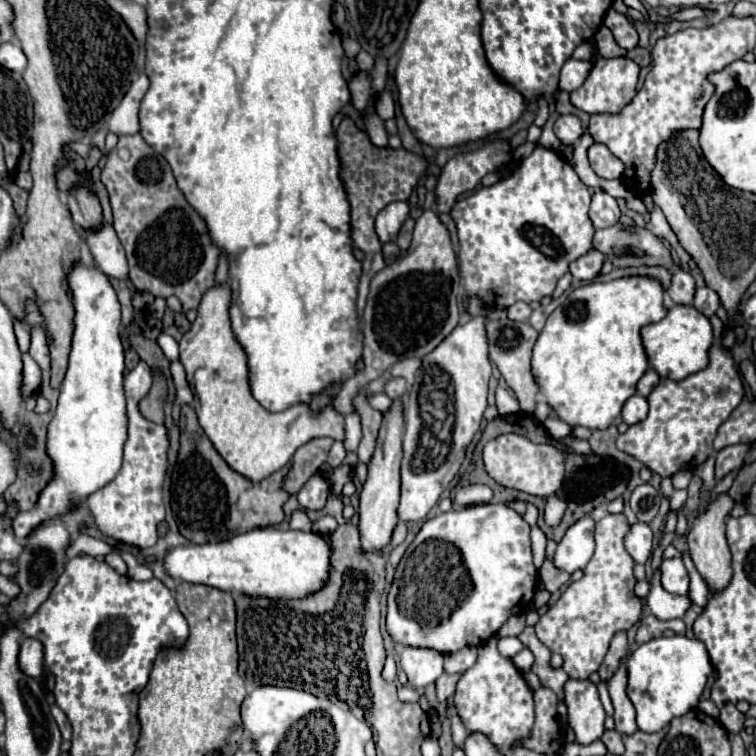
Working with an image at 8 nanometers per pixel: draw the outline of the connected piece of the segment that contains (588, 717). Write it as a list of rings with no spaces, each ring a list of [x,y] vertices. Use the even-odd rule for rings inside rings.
[[[568,680],[564,684],[564,702],[568,706],[568,722],[576,732],[578,744],[592,744],[604,734],[606,712],[598,698],[598,690],[590,680]]]

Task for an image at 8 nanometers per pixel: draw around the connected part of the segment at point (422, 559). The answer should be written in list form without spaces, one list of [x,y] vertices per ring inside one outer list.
[[[474,504],[426,520],[400,560],[396,596],[388,598],[386,628],[394,642],[432,648],[442,654],[464,646],[482,646],[514,614],[524,614],[536,592],[538,572],[532,562],[530,526],[506,504]]]

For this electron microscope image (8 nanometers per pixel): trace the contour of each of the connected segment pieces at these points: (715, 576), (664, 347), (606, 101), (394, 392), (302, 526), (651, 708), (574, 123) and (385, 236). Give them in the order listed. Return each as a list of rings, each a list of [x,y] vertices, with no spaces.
[[[720,494],[692,524],[692,528],[688,530],[688,546],[690,546],[690,556],[692,562],[696,566],[696,570],[700,572],[700,576],[704,578],[706,586],[710,588],[710,592],[720,592],[724,590],[730,580],[732,580],[732,554],[724,536],[724,528],[726,528],[726,514],[732,510],[734,500],[728,494]]]
[[[674,306],[674,308],[668,308],[666,318],[642,328],[642,340],[644,340],[650,366],[662,378],[684,380],[690,374],[696,374],[708,366],[714,332],[712,332],[710,320],[694,306]]]
[[[598,56],[586,82],[578,90],[570,92],[570,102],[586,114],[616,114],[634,100],[636,86],[638,86],[638,72],[640,72],[640,66],[626,56],[620,56],[620,58]]]
[[[390,378],[384,386],[384,392],[390,396],[390,398],[400,398],[404,392],[406,392],[406,380],[404,378]]]
[[[294,512],[292,514],[292,528],[302,530],[302,532],[310,532],[312,530],[312,522],[306,516],[306,512]]]
[[[660,636],[640,644],[626,662],[628,666],[628,696],[636,708],[636,722],[642,732],[658,732],[670,724],[672,718],[684,716],[700,702],[712,664],[706,646],[698,638],[688,636]]]
[[[568,114],[568,116],[558,116],[558,120],[554,122],[554,134],[560,138],[562,144],[572,146],[580,140],[580,136],[584,134],[584,128],[576,116]]]
[[[390,202],[378,216],[376,216],[376,234],[382,242],[394,242],[404,220],[410,216],[408,202]]]

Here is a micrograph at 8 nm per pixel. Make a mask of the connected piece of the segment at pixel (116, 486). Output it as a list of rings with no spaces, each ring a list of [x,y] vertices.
[[[138,362],[138,366],[124,376],[124,394],[128,404],[128,440],[124,444],[124,462],[112,482],[86,498],[88,512],[92,514],[96,528],[106,538],[114,538],[136,548],[154,546],[158,540],[158,524],[166,518],[162,486],[168,470],[168,430],[164,424],[146,420],[138,408],[138,402],[150,392],[152,382],[152,370],[146,362]]]

